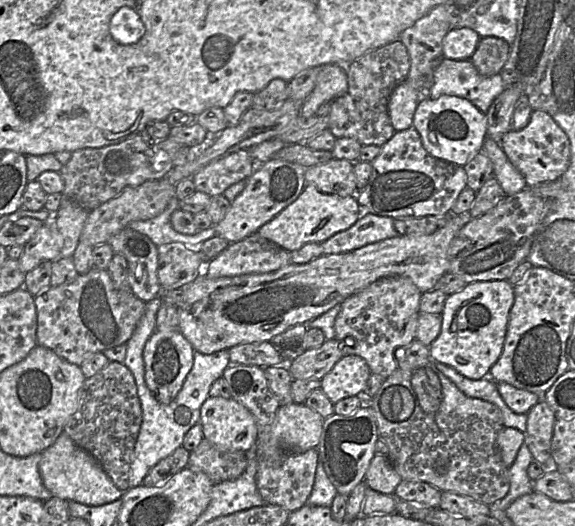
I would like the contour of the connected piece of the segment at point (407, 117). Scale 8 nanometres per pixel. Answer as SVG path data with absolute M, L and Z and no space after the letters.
M407 81L397 85L388 102L388 113L396 132L413 126L413 118L421 97Z

